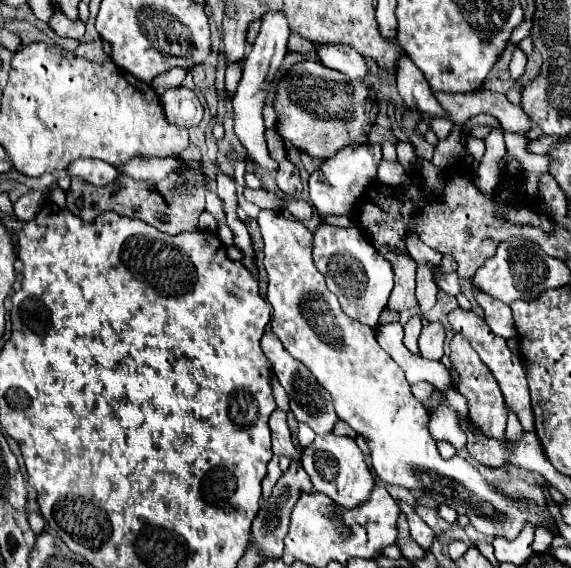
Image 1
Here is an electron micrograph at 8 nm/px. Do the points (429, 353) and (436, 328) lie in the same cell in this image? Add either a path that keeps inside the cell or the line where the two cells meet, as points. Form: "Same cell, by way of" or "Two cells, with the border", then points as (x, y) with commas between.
Same cell, by way of (426, 341)

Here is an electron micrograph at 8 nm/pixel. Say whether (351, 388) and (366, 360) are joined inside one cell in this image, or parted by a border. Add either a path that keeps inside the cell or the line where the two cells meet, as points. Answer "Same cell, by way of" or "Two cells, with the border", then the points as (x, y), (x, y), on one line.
Same cell, by way of (358, 375)

